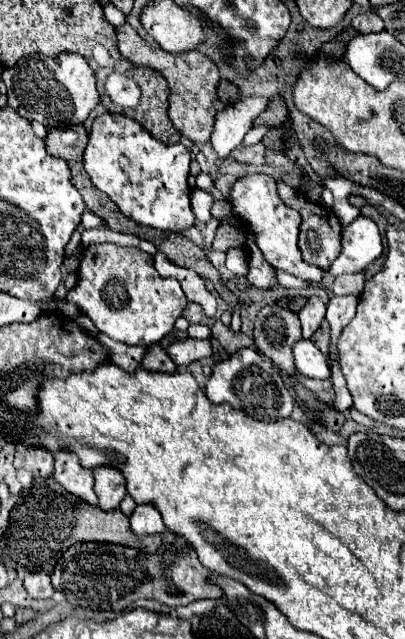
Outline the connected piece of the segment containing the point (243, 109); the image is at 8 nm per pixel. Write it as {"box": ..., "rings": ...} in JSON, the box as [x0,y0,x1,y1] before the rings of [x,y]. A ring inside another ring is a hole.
{"box":[210,98,268,158],"rings":[[[242,98],[216,114],[210,142],[220,158],[226,158],[242,144],[242,138],[252,128],[252,120],[268,108],[268,102],[266,98]]]}

